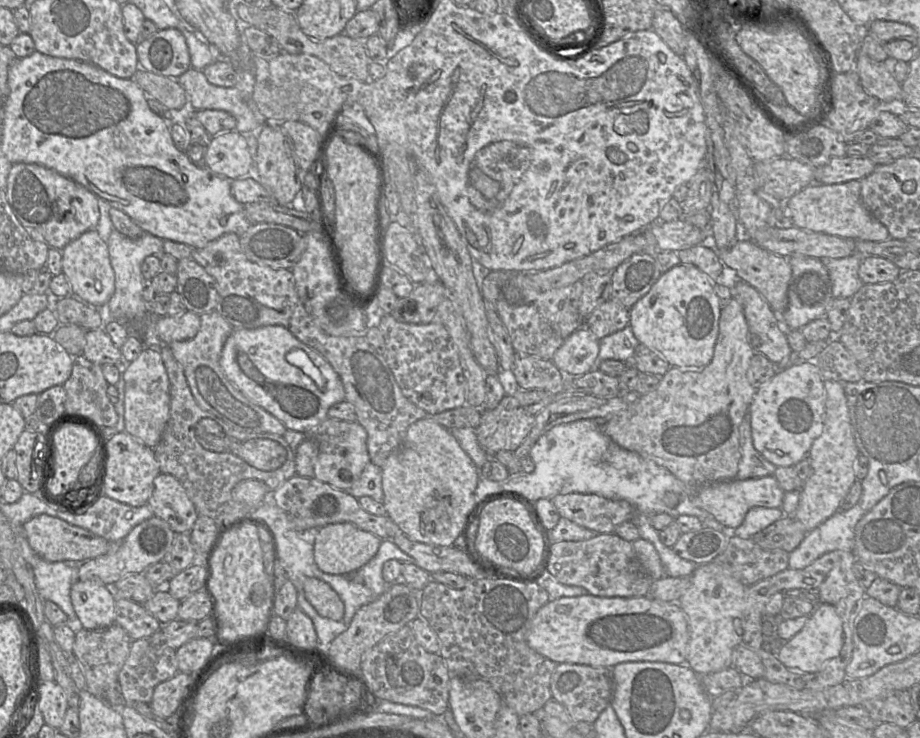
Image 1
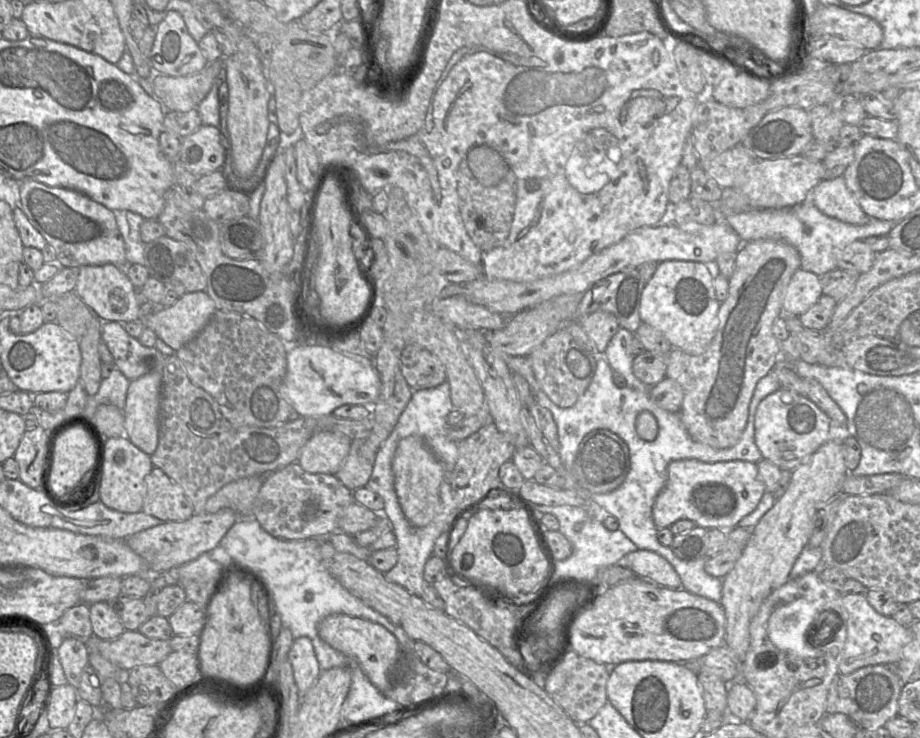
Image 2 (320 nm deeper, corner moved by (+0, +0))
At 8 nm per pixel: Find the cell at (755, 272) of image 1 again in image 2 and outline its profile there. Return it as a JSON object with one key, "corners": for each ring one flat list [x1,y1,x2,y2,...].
{"corners":[[798,269,792,276,783,300,783,314,799,317,821,297,822,286,816,274]]}

